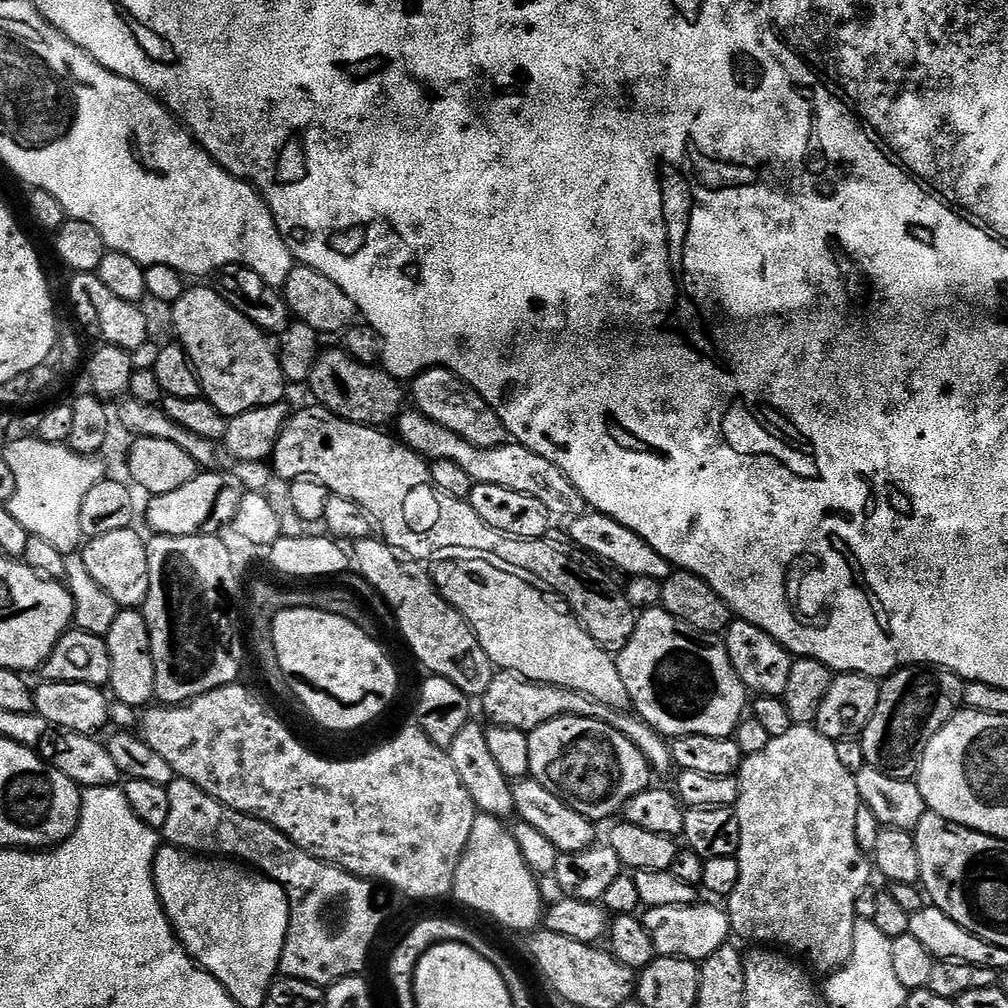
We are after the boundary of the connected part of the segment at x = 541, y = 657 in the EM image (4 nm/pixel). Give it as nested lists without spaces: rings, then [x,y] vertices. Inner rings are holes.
[[[464,558],[461,564],[454,565],[449,572],[444,568],[438,569],[434,572],[434,579],[446,602],[457,608],[474,629],[478,642],[482,642],[482,650],[486,650],[493,665],[505,672],[522,674],[528,680],[536,680],[540,684],[553,684],[559,688],[581,692],[611,708],[627,709],[630,701],[626,682],[622,682],[622,674],[618,674],[613,653],[607,652],[579,620],[567,611],[559,612],[531,579],[504,566],[484,568],[480,560],[483,559]]]

